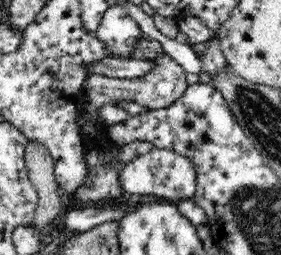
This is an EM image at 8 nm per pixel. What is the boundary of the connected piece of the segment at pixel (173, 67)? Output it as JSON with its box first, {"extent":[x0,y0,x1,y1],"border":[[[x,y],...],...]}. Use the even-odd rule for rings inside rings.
{"extent":[83,52,189,139],"border":[[[165,52],[153,61],[155,61],[155,70],[143,78],[122,79],[101,74],[93,74],[87,78],[87,82],[83,86],[87,93],[87,104],[85,104],[87,118],[83,127],[88,139],[94,138],[103,126],[99,110],[105,104],[117,105],[119,102],[137,102],[149,111],[156,111],[167,108],[185,94],[189,86],[187,82],[188,72]]]}

